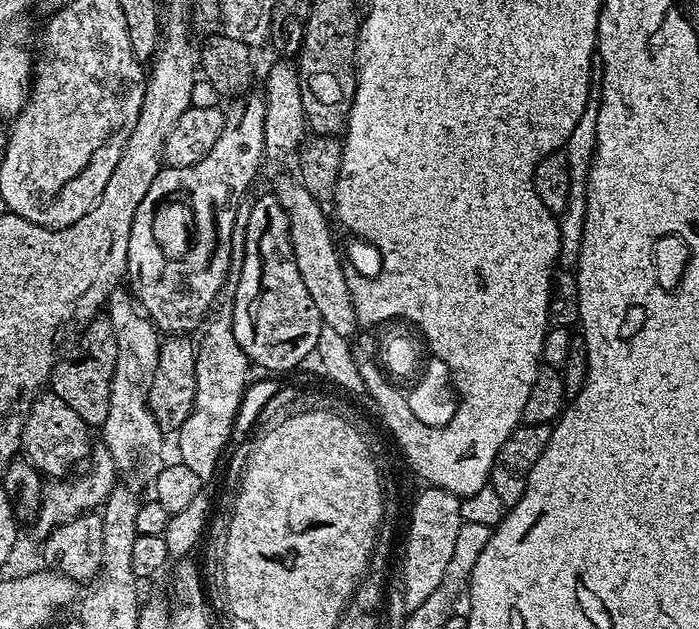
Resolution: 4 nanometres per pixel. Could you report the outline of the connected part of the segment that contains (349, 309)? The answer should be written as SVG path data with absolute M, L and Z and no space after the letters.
M292 178L280 179L274 188L274 195L287 212L291 248L294 250L298 274L301 275L302 282L305 283L306 290L318 309L321 323L333 327L343 337L353 337L353 333L360 326L353 310L354 296L353 293L350 294L350 286L344 272L345 265L342 263L339 247L338 250L336 248L328 220L324 216L325 209L310 196L310 192L300 181Z

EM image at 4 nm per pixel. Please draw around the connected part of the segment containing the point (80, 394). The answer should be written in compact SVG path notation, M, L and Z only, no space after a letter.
M106 318L96 320L84 332L80 340L80 361L77 364L57 363L52 369L50 390L74 409L74 414L90 426L103 426L106 414L110 414L110 390L112 389L112 366L116 351L116 339Z

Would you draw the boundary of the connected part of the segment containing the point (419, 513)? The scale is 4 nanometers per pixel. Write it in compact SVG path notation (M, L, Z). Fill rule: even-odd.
M431 486L423 490L425 492L418 493L416 501L412 504L412 513L408 516L408 537L404 540L404 604L408 610L422 606L422 602L426 602L426 598L430 598L434 590L438 590L446 574L446 566L450 566L450 558L454 558L454 541L458 538L458 530L462 523L461 497Z

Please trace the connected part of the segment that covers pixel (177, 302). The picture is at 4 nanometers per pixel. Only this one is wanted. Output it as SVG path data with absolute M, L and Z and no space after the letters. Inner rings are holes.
M252 90L235 97L229 104L232 105L224 112L222 134L218 142L210 146L210 154L188 168L161 167L154 182L150 182L150 190L146 190L146 198L142 198L138 214L134 214L134 222L130 226L126 280L132 283L130 291L144 315L164 334L192 334L213 311L231 266L233 227L227 219L216 224L216 212L231 213L234 205L244 200L244 191L251 186L260 163L266 160L263 140L266 106L263 95Z

